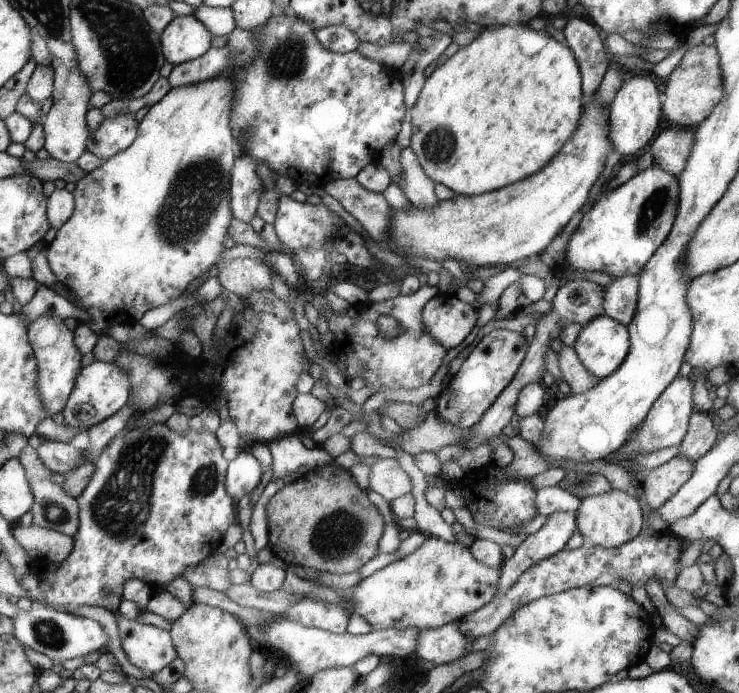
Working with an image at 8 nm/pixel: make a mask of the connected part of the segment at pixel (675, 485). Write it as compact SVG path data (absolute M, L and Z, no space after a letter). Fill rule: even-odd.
M677 455L659 468L646 471L644 496L650 509L658 510L668 498L672 498L692 477L694 470L692 462Z

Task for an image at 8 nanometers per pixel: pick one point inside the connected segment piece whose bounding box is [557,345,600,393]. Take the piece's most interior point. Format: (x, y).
(574, 372)

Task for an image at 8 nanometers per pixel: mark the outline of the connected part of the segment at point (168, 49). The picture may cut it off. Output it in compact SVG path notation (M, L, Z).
M176 16L161 33L164 56L178 66L203 56L211 48L211 30L198 17Z

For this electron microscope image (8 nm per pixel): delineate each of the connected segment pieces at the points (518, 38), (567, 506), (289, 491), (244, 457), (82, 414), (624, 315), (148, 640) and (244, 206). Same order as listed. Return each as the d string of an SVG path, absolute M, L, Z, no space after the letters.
M529 24L516 25L495 25L495 28L482 28L478 37L468 44L462 46L441 66L426 78L422 91L409 111L411 116L412 134L408 146L416 152L418 161L424 173L432 181L441 183L456 195L482 195L491 191L499 191L500 188L509 186L517 181L527 179L535 175L542 168L547 167L548 162L560 152L560 148L566 144L568 138L575 135L576 128L579 128L579 121L583 117L582 98L584 98L583 80L580 80L578 70L578 58L567 44L562 44L554 37L549 36L544 30L534 30Z
M546 486L537 490L534 498L536 515L549 516L560 510L577 512L580 507L581 499L564 491L558 486Z
M332 463L313 467L270 498L266 506L268 548L281 564L346 575L359 572L378 554L378 540L384 532L382 514L348 472L346 482L336 472Z
M241 449L228 468L228 493L233 500L240 500L248 492L263 485L265 472L249 449Z
M95 361L76 377L74 389L62 412L65 424L88 431L119 412L131 398L131 388L131 377L126 368L120 368L120 364L114 362Z
M636 275L616 277L604 286L603 313L622 325L630 325L639 305L639 278Z
M112 610L112 614L118 621L122 650L130 664L138 670L144 670L153 676L179 657L168 630L144 624L138 619L126 619L118 610Z
M248 155L238 157L231 169L231 208L234 218L250 224L256 214L258 196L266 190L265 184L256 174L256 166L260 160L248 158Z

